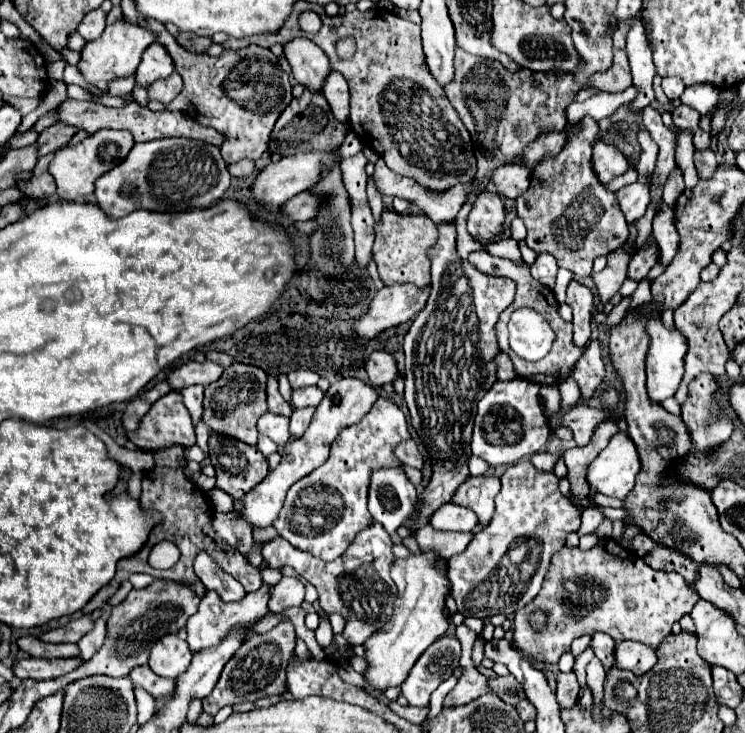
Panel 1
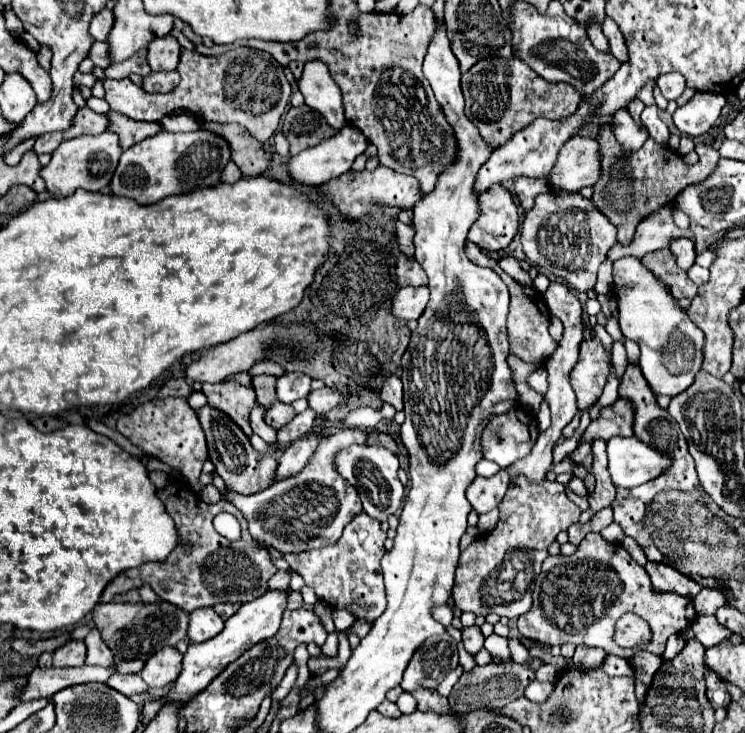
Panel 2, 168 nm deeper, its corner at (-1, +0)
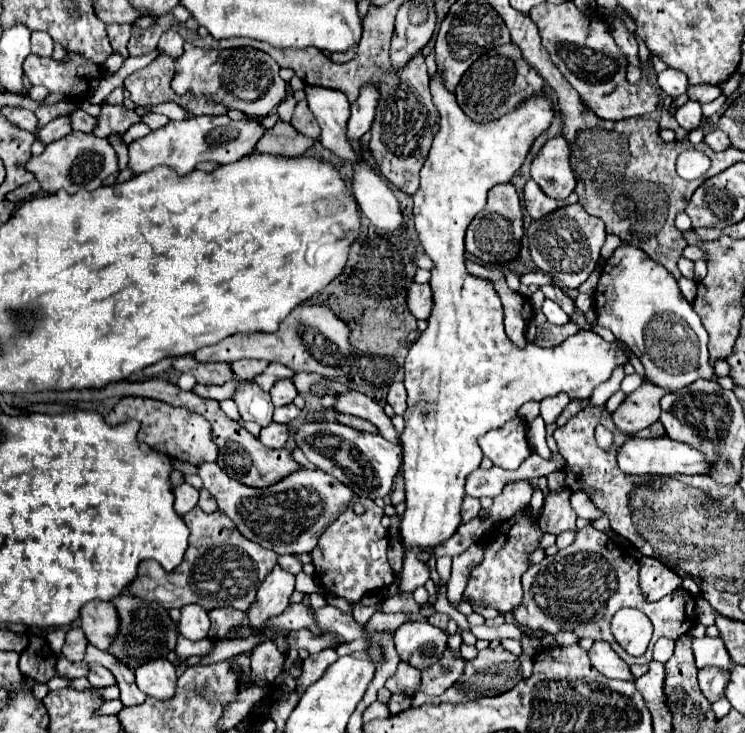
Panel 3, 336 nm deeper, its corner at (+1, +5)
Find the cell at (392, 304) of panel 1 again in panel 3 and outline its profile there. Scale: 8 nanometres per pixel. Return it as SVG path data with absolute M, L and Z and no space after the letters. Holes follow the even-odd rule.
M412 282L412 286L408 288L406 304L408 304L408 310L414 318L426 320L428 314L430 314L430 308L432 308L432 290L430 290L430 286Z

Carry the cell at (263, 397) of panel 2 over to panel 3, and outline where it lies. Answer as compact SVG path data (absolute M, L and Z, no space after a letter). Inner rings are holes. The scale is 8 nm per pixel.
M236 360L232 362L232 370L236 374L236 378L240 380L252 380L258 374L262 374L266 370L266 362L264 360Z

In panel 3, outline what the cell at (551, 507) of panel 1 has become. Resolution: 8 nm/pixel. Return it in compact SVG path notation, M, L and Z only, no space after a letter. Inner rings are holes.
M526 508L522 512L522 520L506 520L502 522L502 526L496 530L496 534L492 536L490 542L484 544L484 558L480 564L476 564L476 568L472 568L466 588L464 588L464 600L472 602L480 608L494 608L500 614L512 612L514 608L520 606L522 600L522 574L528 570L528 560L530 554L534 550L538 550L540 546L540 538L542 538L542 528L540 528L540 520L542 520L542 508L540 510L530 510Z

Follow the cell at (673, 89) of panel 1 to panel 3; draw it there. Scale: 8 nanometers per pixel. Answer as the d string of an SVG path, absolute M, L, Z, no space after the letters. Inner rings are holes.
M666 68L664 72L658 74L658 84L664 90L664 94L670 96L670 98L676 98L676 96L684 94L686 88L688 88L688 80L686 80L684 72L672 70L672 68Z

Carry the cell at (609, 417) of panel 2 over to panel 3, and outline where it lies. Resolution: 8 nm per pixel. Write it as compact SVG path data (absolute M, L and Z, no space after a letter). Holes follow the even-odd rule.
M650 382L626 396L626 400L612 414L616 428L628 436L638 434L660 418L660 398L668 390L662 390Z

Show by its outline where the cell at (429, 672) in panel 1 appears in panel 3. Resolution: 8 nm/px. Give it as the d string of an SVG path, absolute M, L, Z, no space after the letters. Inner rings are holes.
M406 622L394 632L394 646L402 662L414 668L428 668L430 658L444 656L448 634L428 622Z

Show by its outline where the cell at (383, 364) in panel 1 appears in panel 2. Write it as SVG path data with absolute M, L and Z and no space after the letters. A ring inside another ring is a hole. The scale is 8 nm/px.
M392 375L388 381L384 381L380 397L384 403L390 403L396 411L402 411L402 381Z

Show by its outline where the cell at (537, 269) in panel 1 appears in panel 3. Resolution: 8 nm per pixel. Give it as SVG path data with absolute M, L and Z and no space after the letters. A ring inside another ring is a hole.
M541 271L525 273L521 276L520 281L524 285L537 287L553 283L551 276Z

